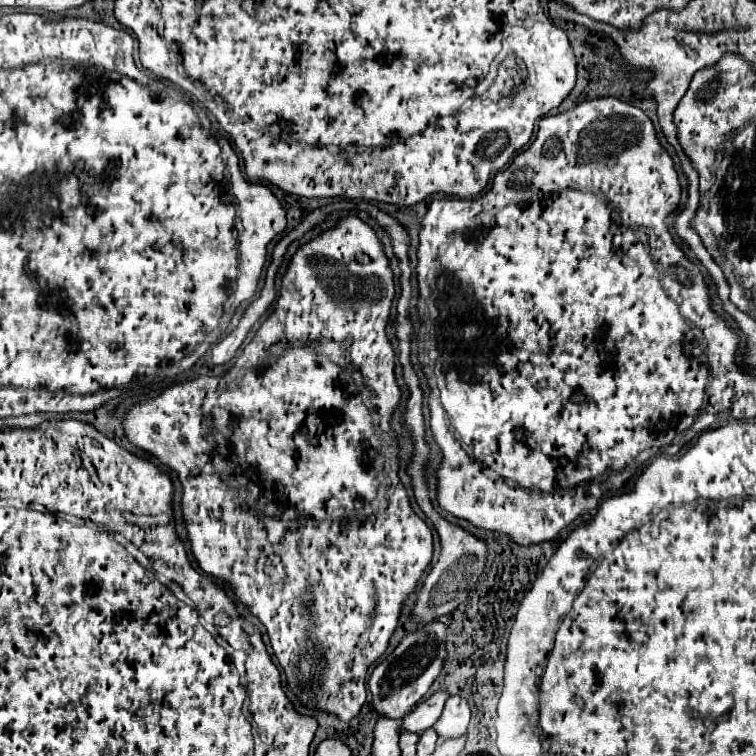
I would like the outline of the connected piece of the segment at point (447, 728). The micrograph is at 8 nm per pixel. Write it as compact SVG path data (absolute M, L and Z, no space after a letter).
M453 696L445 702L441 718L433 724L433 730L439 736L439 742L459 738L467 732L467 724L471 718L471 710L461 696Z

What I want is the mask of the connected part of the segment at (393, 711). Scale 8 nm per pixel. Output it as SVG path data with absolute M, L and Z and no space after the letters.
M431 622L427 626L419 626L415 632L409 632L401 644L373 670L371 678L369 678L369 690L371 690L371 704L373 710L379 716L389 716L391 720L403 720L405 714L409 714L413 710L413 706L417 706L421 702L421 698L427 694L427 690L431 688L433 680L439 676L443 660L445 660L445 638L447 638L447 626L441 622Z

